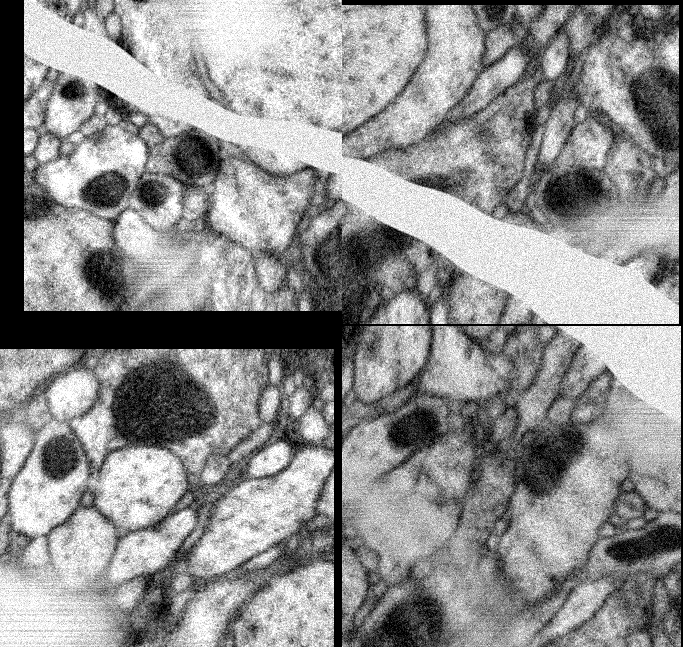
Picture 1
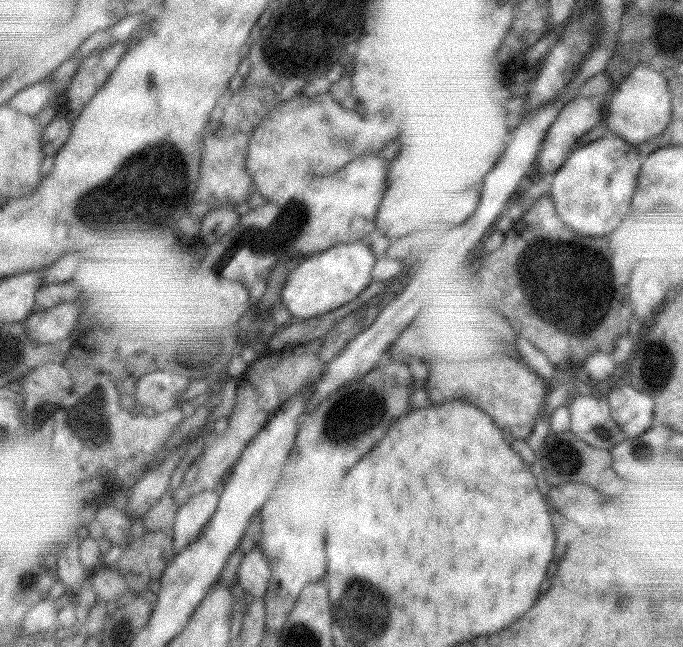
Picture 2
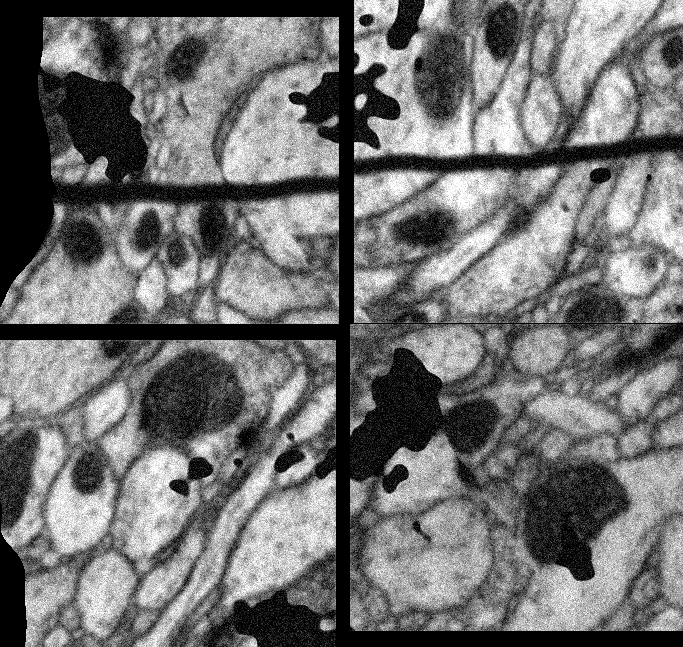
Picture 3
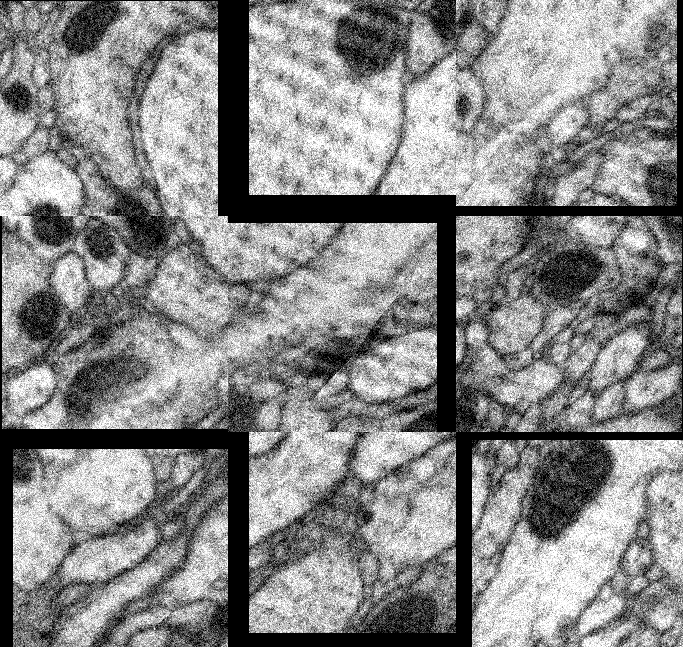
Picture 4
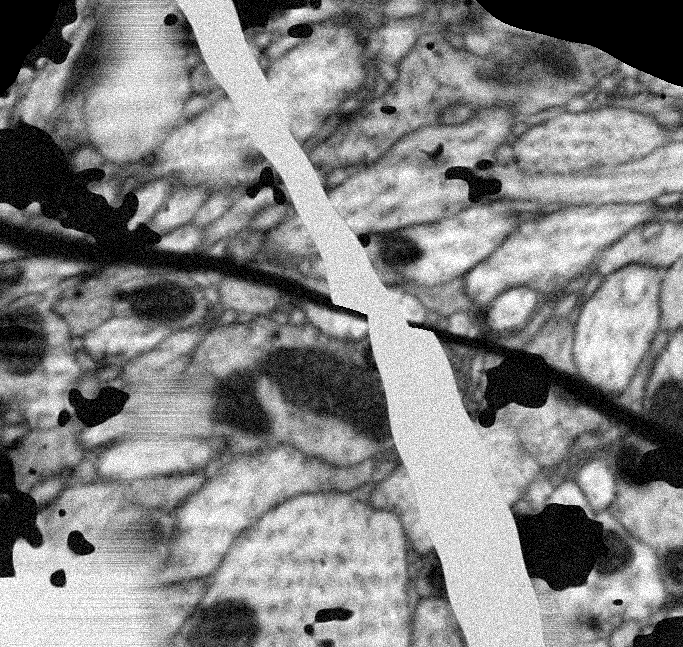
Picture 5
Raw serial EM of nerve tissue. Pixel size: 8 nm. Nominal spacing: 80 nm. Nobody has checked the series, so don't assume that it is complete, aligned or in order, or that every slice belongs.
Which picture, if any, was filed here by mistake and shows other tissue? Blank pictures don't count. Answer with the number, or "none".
none

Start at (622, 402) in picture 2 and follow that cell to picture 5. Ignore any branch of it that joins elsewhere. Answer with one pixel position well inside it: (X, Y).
(597, 484)

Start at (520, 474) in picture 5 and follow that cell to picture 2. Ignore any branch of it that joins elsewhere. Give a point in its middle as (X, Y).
(508, 392)

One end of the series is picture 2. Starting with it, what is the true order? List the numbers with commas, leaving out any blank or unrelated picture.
2, 3, 4, 1, 5

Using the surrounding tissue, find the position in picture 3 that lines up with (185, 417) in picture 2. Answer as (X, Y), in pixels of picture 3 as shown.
(623, 240)

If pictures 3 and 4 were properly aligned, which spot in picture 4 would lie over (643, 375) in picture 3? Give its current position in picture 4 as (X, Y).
(624, 332)

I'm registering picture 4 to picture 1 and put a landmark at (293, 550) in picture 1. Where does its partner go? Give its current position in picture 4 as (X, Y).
(300, 536)

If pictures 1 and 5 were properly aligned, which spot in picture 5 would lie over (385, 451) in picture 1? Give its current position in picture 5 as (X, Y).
(419, 245)

